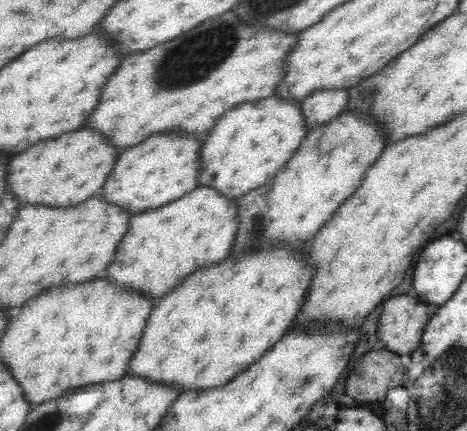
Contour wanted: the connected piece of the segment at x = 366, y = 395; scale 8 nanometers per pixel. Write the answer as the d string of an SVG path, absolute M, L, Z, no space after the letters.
M382 346L364 353L354 367L345 381L345 393L365 403L385 399L387 391L407 379L405 359Z

